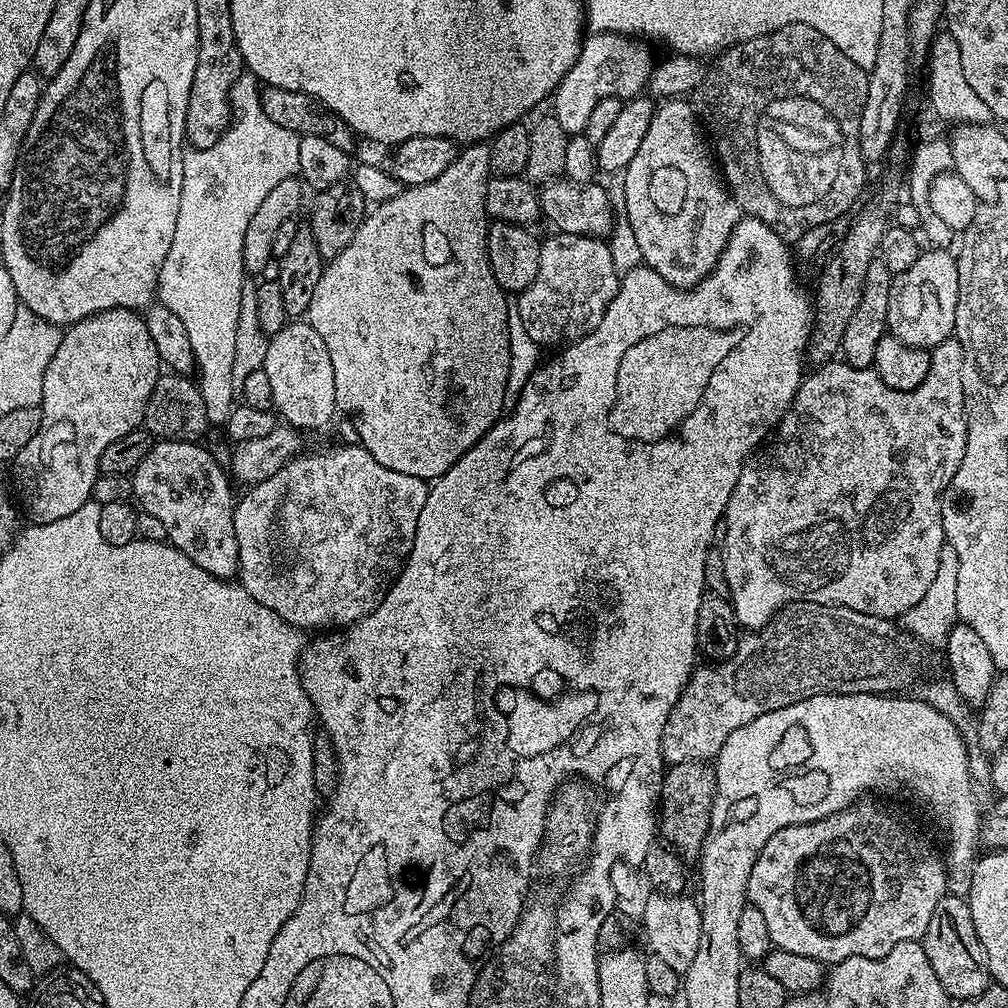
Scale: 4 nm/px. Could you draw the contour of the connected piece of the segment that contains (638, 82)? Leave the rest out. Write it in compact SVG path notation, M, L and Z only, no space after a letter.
M592 32L580 45L580 53L574 66L570 66L570 70L550 97L550 112L556 117L558 126L562 126L562 130L566 130L569 136L579 136L583 133L594 106L601 102L602 98L617 96L622 101L628 101L641 95L647 89L648 79L654 67L652 52L644 44L647 43L643 39L623 36L617 32Z

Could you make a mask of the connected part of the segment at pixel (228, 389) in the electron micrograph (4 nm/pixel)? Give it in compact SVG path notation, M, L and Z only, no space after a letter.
M245 70L241 72L240 77L234 82L230 102L232 103L232 123L227 130L214 142L214 146L209 148L197 148L189 151L184 158L184 177L182 178L182 202L178 210L178 226L174 226L174 242L170 242L170 254L166 254L166 262L162 262L162 270L158 274L158 286L156 295L159 303L165 308L174 310L178 318L186 326L186 334L190 338L190 346L194 346L194 358L196 359L195 371L200 372L198 375L198 387L202 394L202 402L206 406L206 418L209 425L220 426L227 425L232 409L238 400L238 381L232 377L232 340L236 340L236 308L240 308L240 291L246 286L246 273L244 271L244 259L242 258L242 242L246 242L246 226L250 226L250 218L254 218L258 205L266 199L266 194L278 186L278 182L286 182L286 178L296 176L300 171L298 166L298 146L300 137L290 130L282 130L282 126L277 126L275 122L270 122L266 114L262 112L262 102L260 94L262 85L251 72Z

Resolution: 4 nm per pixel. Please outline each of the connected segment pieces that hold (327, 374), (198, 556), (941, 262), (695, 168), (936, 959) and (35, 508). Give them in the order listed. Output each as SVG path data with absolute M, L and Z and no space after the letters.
M292 320L267 341L264 363L273 387L275 411L299 431L324 427L337 413L334 398L334 368L322 336L306 320Z
M160 440L130 473L135 503L166 526L167 543L173 544L190 562L202 566L219 580L232 580L240 571L238 538L234 538L233 481L229 473L203 448L190 440Z
M935 246L921 251L918 262L910 270L895 273L890 286L890 306L886 306L888 332L915 348L934 349L942 342L953 339L956 330L958 310L958 266L956 256L951 251Z
M684 98L667 99L655 109L653 120L650 122L649 129L646 130L646 136L642 140L642 146L639 146L633 161L622 172L622 179L626 186L626 206L622 212L630 222L634 235L638 238L638 247L642 249L644 264L649 268L653 268L658 274L662 274L662 278L670 282L671 285L676 285L679 288L692 288L712 272L718 258L721 256L722 250L725 249L726 242L729 241L730 234L733 233L738 221L742 218L741 210L737 206L737 202L731 194L731 189L725 181L712 180L712 162L707 135L705 129L699 124L699 117L696 115L693 103L686 101L688 100Z
M949 894L934 906L934 915L930 917L930 926L926 926L922 943L930 966L934 966L934 974L938 974L938 982L942 982L953 1001L974 998L990 986L986 950L982 950L978 930L974 930L974 918L970 918L970 906L963 895Z
M125 306L87 316L82 322L71 325L64 332L64 337L58 346L58 350L54 350L54 358L50 362L50 366L46 366L46 374L42 384L42 398L38 405L42 414L42 426L38 426L38 434L34 434L34 438L30 438L30 443L17 454L14 461L14 467L16 467L16 472L14 468L14 484L15 487L16 484L20 487L20 492L24 495L24 504L28 507L29 514L33 516L33 521L49 524L58 518L66 518L66 514L74 514L74 510L78 510L78 506L89 503L92 500L94 482L102 475L100 459L106 450L106 446L110 446L110 442L118 442L118 438L122 438L122 434L130 434L135 428L141 427L144 411L146 410L146 402L162 374L162 365L158 350L154 346L154 338L146 326L144 316L136 312L139 311Z

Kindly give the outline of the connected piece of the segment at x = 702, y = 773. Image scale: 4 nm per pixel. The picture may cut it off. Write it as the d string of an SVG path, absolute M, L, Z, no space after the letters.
M694 760L671 765L660 790L660 832L663 839L683 857L697 857L709 828L709 814L716 792L715 769L705 761Z

